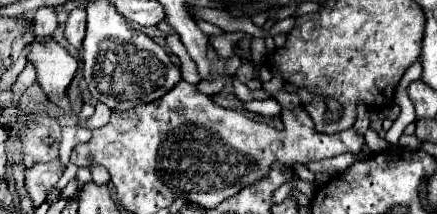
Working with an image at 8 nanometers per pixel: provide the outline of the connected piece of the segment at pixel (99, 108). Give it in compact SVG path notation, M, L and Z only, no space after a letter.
M99 102L95 106L95 114L91 118L87 118L85 122L79 122L79 126L87 128L87 130L97 130L97 128L101 128L101 126L105 126L109 122L109 116L111 116L111 108Z

